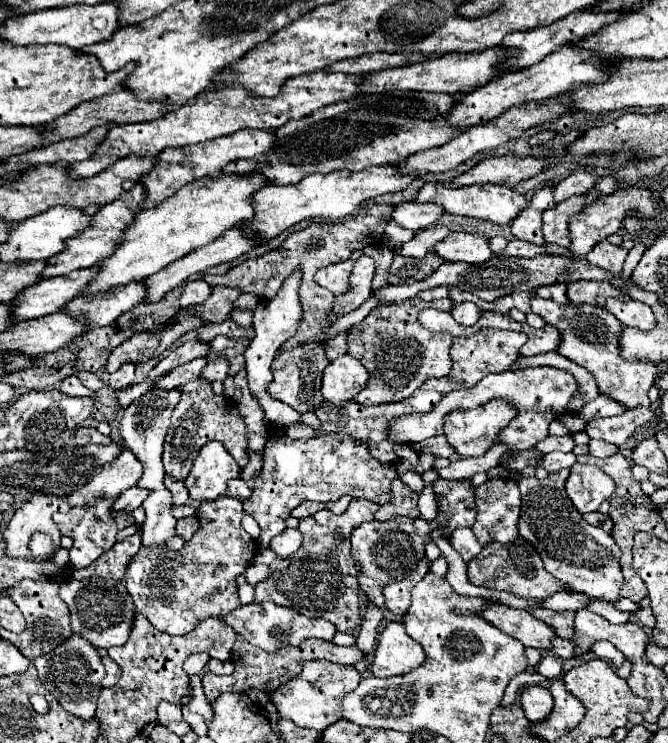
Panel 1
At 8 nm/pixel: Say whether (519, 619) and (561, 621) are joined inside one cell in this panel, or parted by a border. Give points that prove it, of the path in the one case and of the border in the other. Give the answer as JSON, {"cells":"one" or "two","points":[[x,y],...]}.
{"cells":"two","points":[[531,611],[535,618],[546,622],[546,625],[552,626],[558,637]]}

